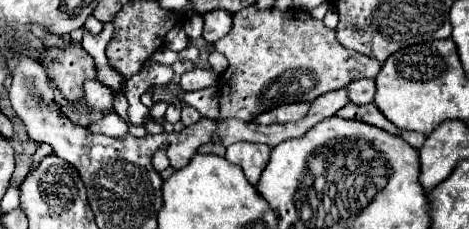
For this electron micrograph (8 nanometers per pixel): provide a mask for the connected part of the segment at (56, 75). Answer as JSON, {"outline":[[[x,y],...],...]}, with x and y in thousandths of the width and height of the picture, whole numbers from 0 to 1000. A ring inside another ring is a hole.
{"outline":[[[160,179],[139,214],[96,205],[87,231],[87,284],[147,450],[168,450],[181,424],[181,354],[207,354],[198,249]]]}

